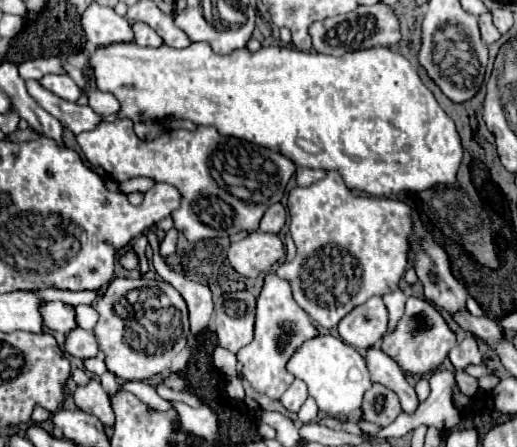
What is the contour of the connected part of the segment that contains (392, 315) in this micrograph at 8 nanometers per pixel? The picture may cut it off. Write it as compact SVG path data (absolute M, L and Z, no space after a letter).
M397 288L395 292L391 294L383 294L383 302L389 310L389 326L393 328L397 324L397 320L403 316L403 308L405 308L405 294L401 288Z

